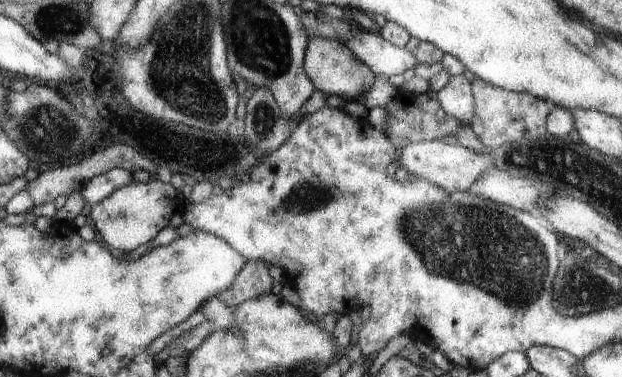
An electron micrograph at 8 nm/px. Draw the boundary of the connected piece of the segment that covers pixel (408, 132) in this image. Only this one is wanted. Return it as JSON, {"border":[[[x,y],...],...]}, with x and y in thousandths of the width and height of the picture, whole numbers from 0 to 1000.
{"border":[[[690,239],[677,252],[641,247],[619,284],[624,318],[619,334],[621,361],[645,398],[653,385],[677,371],[711,371],[719,358],[732,358],[741,340],[751,337],[746,326],[722,305],[709,279],[704,244]]]}

